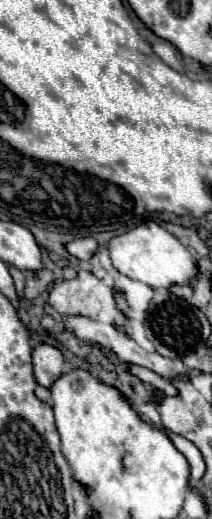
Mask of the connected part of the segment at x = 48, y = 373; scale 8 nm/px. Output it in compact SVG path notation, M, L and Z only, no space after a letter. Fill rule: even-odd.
M47 344L35 346L35 350L33 350L33 372L35 372L35 380L41 386L51 388L51 384L63 374L63 370L65 370L65 360L57 348L47 346Z

